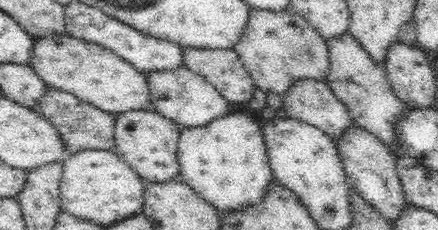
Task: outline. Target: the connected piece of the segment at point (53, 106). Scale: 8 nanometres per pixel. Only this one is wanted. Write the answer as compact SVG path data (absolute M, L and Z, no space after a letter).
M52 87L38 102L41 102L38 111L56 127L64 142L64 150L67 156L84 150L113 151L114 147L116 147L114 131L116 130L116 117L113 114L103 112L90 104L76 99L76 96L68 92Z

